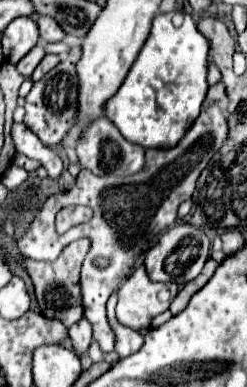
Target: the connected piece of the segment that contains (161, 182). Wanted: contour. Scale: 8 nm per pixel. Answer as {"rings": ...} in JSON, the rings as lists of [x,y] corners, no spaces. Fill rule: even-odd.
{"rings":[[[221,103],[209,105],[201,111],[199,119],[185,133],[185,137],[171,149],[147,149],[147,163],[143,171],[129,177],[97,177],[89,169],[81,169],[77,175],[77,183],[71,191],[51,195],[35,213],[33,223],[25,231],[25,235],[17,241],[19,251],[27,259],[35,261],[55,261],[55,255],[63,251],[63,239],[93,239],[93,247],[87,253],[81,269],[81,295],[83,295],[83,311],[89,323],[93,325],[93,339],[99,343],[103,353],[115,351],[115,333],[109,325],[105,303],[109,295],[119,287],[119,283],[131,273],[135,261],[143,253],[143,247],[151,247],[161,231],[171,227],[177,219],[177,207],[191,199],[195,191],[195,181],[199,173],[205,169],[217,147],[225,141],[227,123]],[[67,205],[87,205],[93,209],[93,219],[89,223],[71,227],[65,233],[57,233],[55,215]],[[95,259],[107,259],[107,267],[97,267]]]}

